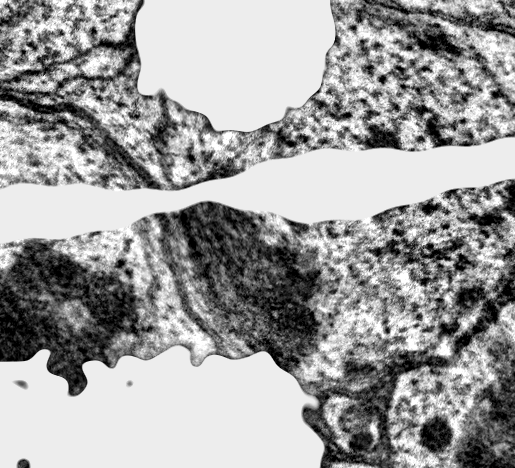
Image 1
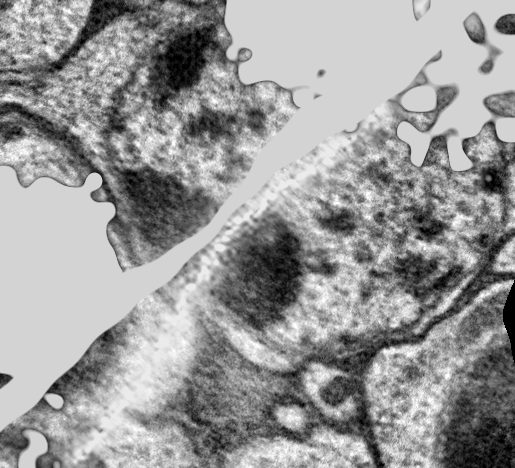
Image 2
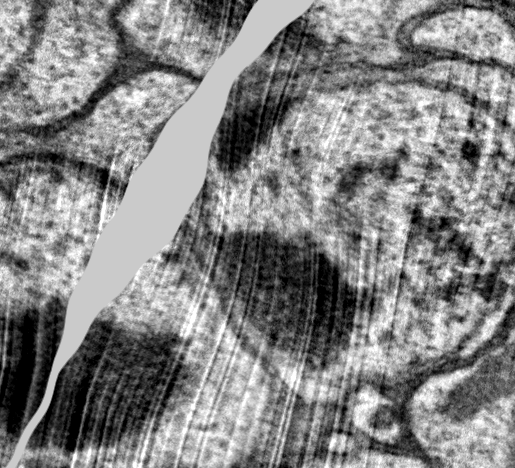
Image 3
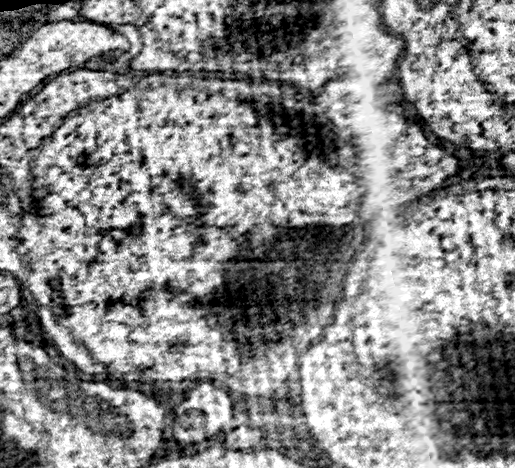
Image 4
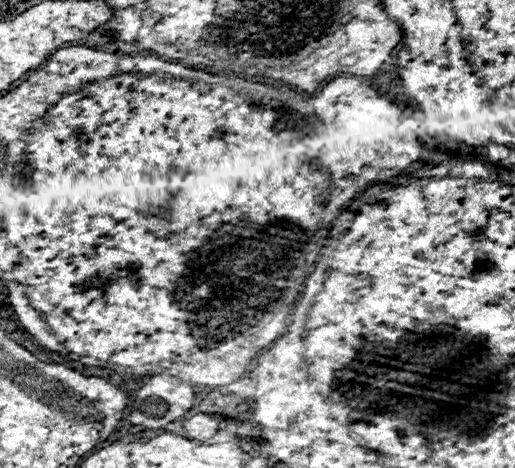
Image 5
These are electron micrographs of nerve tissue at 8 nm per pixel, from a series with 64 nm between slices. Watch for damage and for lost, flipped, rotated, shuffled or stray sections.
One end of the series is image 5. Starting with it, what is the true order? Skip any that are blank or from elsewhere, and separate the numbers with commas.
5, 4, 3, 2, 1

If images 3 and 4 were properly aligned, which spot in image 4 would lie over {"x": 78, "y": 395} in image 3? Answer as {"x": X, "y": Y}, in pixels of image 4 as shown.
{"x": 479, "y": 406}

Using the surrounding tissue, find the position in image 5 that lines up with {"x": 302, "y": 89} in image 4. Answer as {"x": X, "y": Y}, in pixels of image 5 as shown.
{"x": 298, "y": 84}

